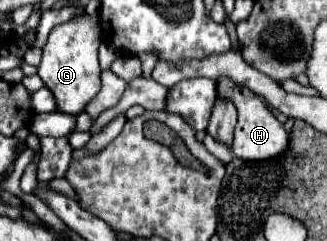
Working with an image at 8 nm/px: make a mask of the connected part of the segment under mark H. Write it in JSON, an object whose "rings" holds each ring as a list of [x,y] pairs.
{"rings":[[[224,77],[222,81],[218,81],[218,97],[230,99],[238,109],[238,123],[236,123],[234,141],[232,141],[232,151],[236,157],[240,157],[242,161],[268,161],[268,159],[280,157],[282,153],[288,153],[290,135],[284,131],[282,123],[272,115],[272,111],[266,107],[264,101],[260,101],[256,93]]]}

